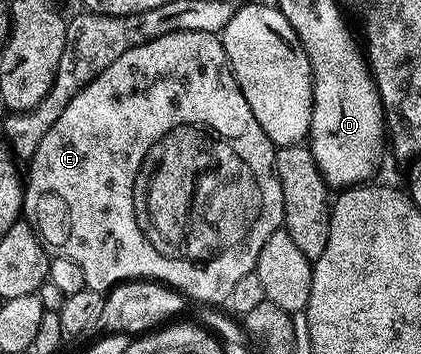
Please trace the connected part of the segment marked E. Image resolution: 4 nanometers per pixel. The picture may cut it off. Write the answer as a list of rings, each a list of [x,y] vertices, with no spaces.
[[[173,32],[157,40],[149,40],[137,48],[129,48],[125,56],[117,56],[105,72],[98,74],[84,90],[73,96],[73,100],[69,100],[69,108],[57,116],[57,124],[45,132],[41,144],[37,144],[37,152],[29,159],[28,166],[31,167],[27,170],[27,176],[25,172],[21,214],[33,223],[44,247],[56,246],[62,257],[73,260],[81,268],[88,290],[107,292],[119,283],[154,280],[188,299],[223,304],[237,280],[254,271],[265,240],[269,240],[269,236],[282,227],[283,197],[279,178],[275,174],[276,149],[275,143],[265,136],[261,124],[257,124],[257,116],[253,116],[253,108],[249,108],[249,100],[245,100],[233,76],[222,37],[209,32]]]

